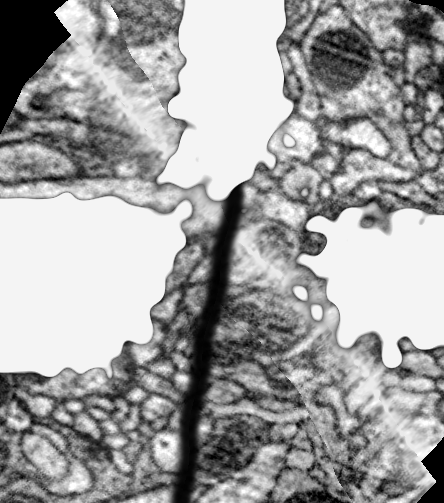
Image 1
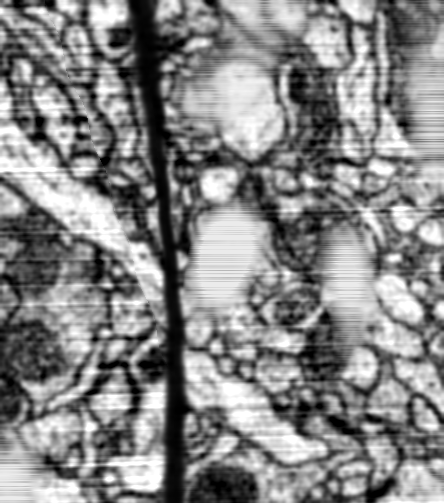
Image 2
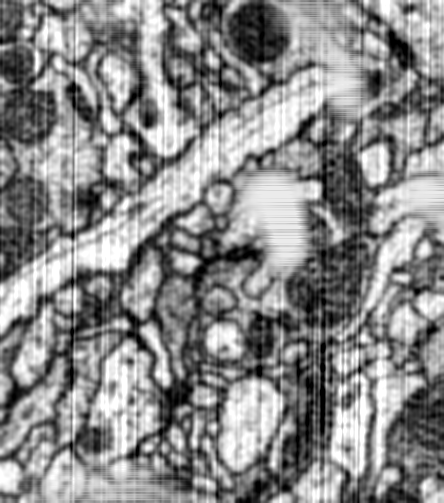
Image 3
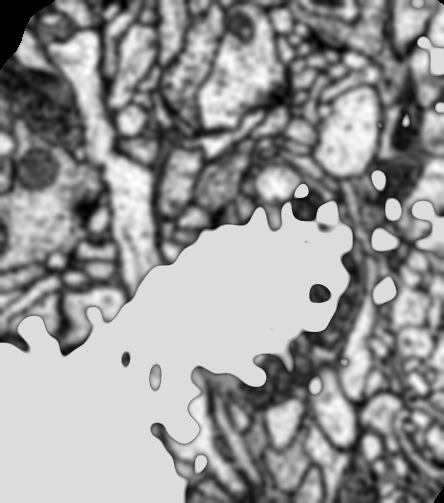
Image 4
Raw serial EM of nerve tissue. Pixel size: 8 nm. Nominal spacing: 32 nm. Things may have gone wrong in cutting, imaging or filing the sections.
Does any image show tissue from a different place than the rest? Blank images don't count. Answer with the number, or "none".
none

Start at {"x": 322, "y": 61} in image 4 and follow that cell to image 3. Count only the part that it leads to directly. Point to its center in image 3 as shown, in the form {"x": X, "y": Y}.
{"x": 175, "y": 459}

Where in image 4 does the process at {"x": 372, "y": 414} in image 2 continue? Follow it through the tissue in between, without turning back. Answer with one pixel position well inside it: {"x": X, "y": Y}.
{"x": 287, "y": 469}

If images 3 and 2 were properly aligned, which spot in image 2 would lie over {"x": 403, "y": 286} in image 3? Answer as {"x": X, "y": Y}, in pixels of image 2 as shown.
{"x": 399, "y": 251}

